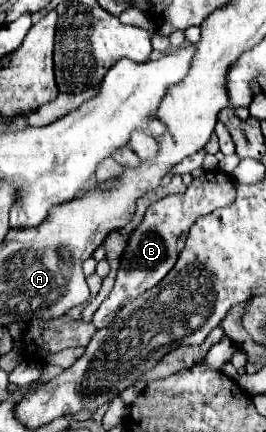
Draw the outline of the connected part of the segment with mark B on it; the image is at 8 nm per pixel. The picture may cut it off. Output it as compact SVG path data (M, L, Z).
M208 172L202 178L194 178L194 182L188 186L184 194L170 194L158 202L154 202L142 220L142 224L132 232L128 248L122 256L120 270L116 276L116 284L108 300L102 302L102 306L96 310L92 324L96 328L104 328L114 320L114 312L118 312L124 304L138 298L142 292L156 286L176 264L178 254L184 248L184 240L188 236L188 230L196 222L196 218L210 214L212 210L230 206L236 198L236 186L232 178L228 178L224 172Z

